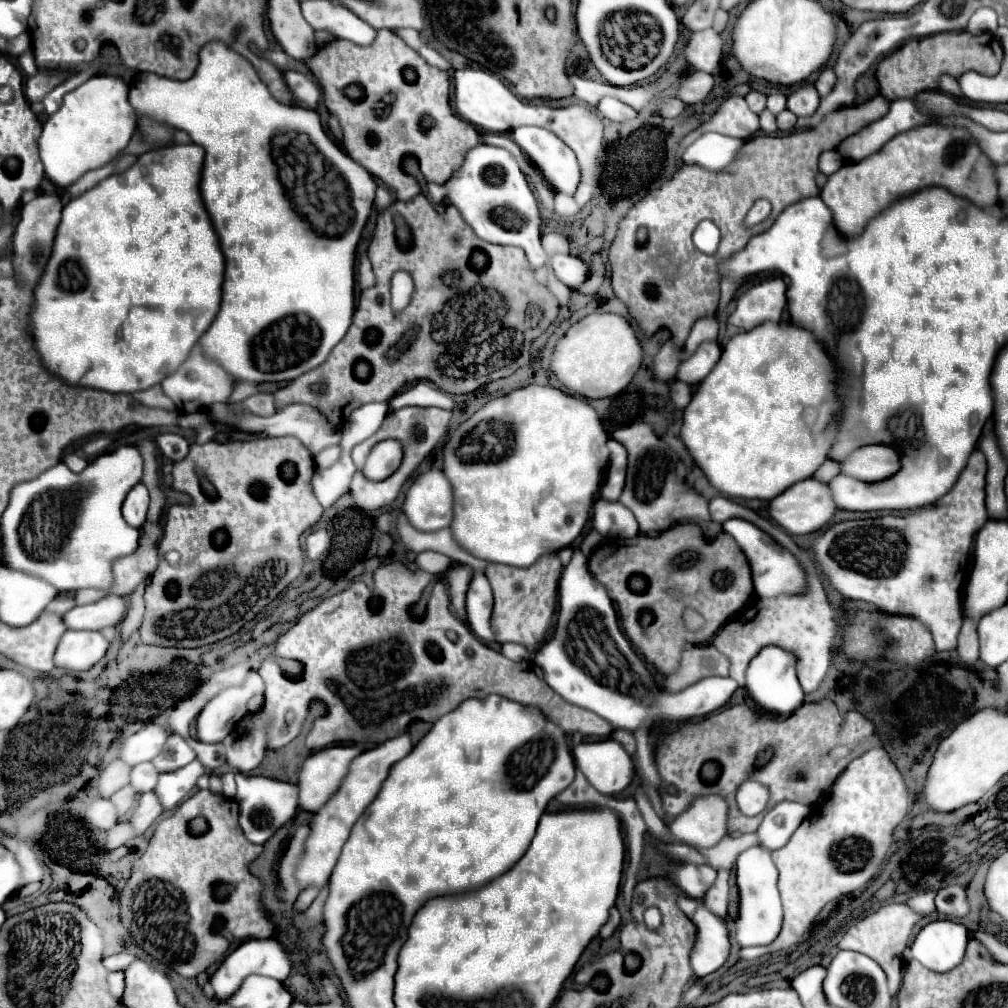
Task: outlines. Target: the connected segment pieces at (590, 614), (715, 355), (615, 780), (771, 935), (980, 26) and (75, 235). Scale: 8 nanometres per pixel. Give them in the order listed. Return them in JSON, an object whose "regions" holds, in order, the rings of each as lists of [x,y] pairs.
{"regions":[[[[575,548],[559,580],[559,612],[553,636],[537,650],[533,662],[543,670],[545,682],[569,704],[589,708],[613,728],[637,730],[647,722],[677,722],[705,716],[721,708],[737,690],[733,678],[705,678],[677,694],[647,690],[647,668],[621,634],[617,612],[605,588],[591,576],[585,554]]],[[[715,340],[705,342],[697,348],[697,352],[693,356],[689,356],[687,360],[683,360],[679,364],[675,378],[685,384],[697,386],[711,372],[711,368],[717,364],[719,356],[721,356],[721,346]]],[[[601,740],[601,742],[581,742],[573,748],[573,758],[577,770],[589,778],[589,784],[595,786],[601,794],[619,794],[631,783],[634,769],[632,759],[625,752],[625,748],[615,740]]],[[[763,846],[747,848],[737,858],[737,886],[739,886],[739,914],[735,920],[735,940],[739,946],[763,946],[777,938],[783,922],[781,898],[777,890],[777,868],[771,852]]],[[[979,8],[971,16],[971,20],[967,24],[967,30],[971,34],[983,34],[983,32],[991,32],[993,34],[997,30],[997,14],[995,14],[995,10],[991,10],[991,8]]],[[[173,144],[173,146],[157,148],[139,156],[139,160],[129,170],[105,178],[95,188],[73,198],[63,208],[61,224],[57,226],[57,236],[53,242],[53,252],[51,252],[49,264],[45,264],[45,272],[41,274],[33,290],[33,304],[29,312],[33,346],[47,372],[61,378],[69,386],[95,388],[105,392],[139,392],[139,390],[151,388],[153,384],[159,384],[165,376],[175,372],[179,364],[187,358],[191,346],[209,328],[215,314],[219,312],[221,282],[223,282],[223,268],[225,268],[225,258],[221,254],[217,234],[211,226],[209,214],[199,194],[201,166],[203,166],[203,148],[197,144]]]]}

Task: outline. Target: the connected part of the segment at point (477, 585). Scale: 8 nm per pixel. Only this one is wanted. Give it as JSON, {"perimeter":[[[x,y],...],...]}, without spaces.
{"perimeter":[[[473,572],[465,604],[467,604],[465,606],[467,622],[469,622],[471,630],[475,632],[475,636],[491,642],[493,632],[489,628],[489,618],[491,618],[491,610],[493,610],[493,596],[491,596],[491,586],[483,572]]]}

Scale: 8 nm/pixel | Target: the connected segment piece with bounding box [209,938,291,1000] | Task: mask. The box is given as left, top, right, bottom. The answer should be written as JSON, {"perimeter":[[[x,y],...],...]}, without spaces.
{"perimeter":[[[267,938],[267,940],[247,940],[243,942],[239,948],[235,948],[223,962],[221,966],[217,968],[217,972],[211,976],[211,986],[217,994],[217,1000],[225,1000],[229,998],[237,986],[249,976],[249,974],[263,974],[263,976],[271,976],[279,982],[283,982],[287,976],[289,976],[289,970],[291,970],[291,962],[287,956],[283,956],[283,946],[273,940],[273,938]]]}

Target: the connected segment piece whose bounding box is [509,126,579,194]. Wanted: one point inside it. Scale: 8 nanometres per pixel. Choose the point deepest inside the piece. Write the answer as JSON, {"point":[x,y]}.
{"point":[555,160]}

